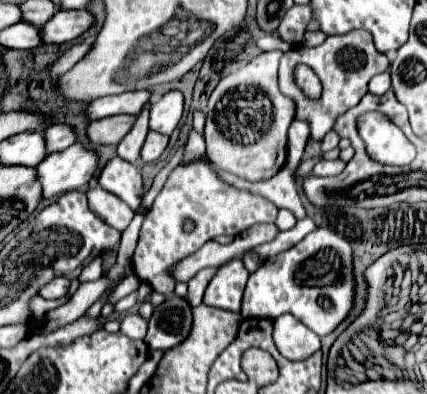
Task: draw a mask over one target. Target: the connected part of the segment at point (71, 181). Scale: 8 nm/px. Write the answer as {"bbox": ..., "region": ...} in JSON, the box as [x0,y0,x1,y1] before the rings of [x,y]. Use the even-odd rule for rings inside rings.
{"bbox":[38,143,98,199],"region":[[[74,143],[60,153],[48,155],[38,167],[38,181],[42,185],[42,197],[52,199],[56,195],[80,189],[88,185],[98,157],[94,151],[82,149],[82,145]]]}

